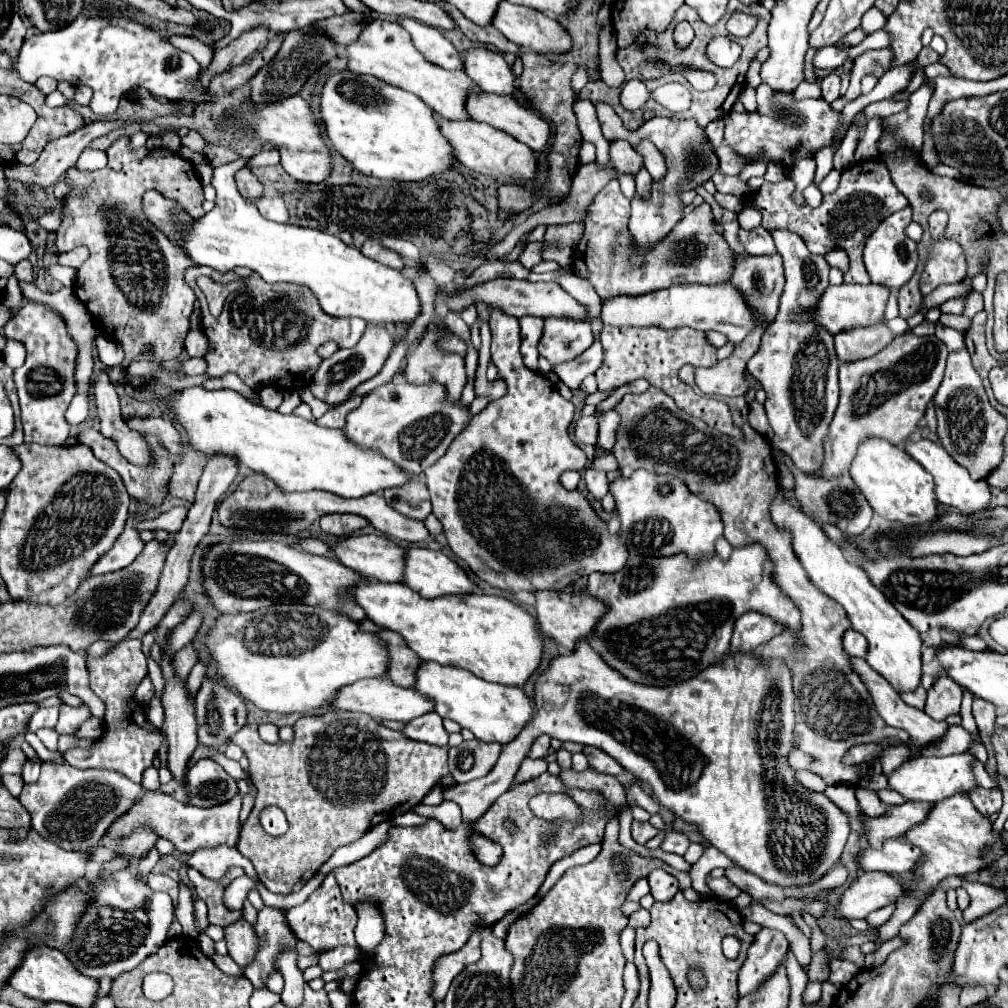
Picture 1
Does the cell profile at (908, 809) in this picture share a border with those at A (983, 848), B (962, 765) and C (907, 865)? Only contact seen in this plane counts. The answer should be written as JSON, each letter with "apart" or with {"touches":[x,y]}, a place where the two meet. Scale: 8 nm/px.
{"A":{"touches":[921,822]},"B":{"touches":[922,800]},"C":{"touches":[883,842]}}

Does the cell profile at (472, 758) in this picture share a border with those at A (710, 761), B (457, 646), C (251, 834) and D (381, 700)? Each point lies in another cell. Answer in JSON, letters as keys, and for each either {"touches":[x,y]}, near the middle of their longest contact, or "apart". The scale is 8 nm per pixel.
{"A":{"touches":[486,773]},"B":"apart","C":{"touches":[447,762]},"D":"apart"}

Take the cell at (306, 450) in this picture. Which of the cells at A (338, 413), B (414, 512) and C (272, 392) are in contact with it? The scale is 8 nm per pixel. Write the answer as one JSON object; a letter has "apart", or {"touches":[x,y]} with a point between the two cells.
{"A":{"touches":[326,426]},"B":{"touches":[396,487]},"C":{"touches":[267,408]}}

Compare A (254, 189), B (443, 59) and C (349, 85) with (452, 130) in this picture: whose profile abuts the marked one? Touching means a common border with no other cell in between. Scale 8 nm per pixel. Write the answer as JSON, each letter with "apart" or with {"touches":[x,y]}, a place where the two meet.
{"A":"apart","B":"apart","C":{"touches":[448,141]}}

